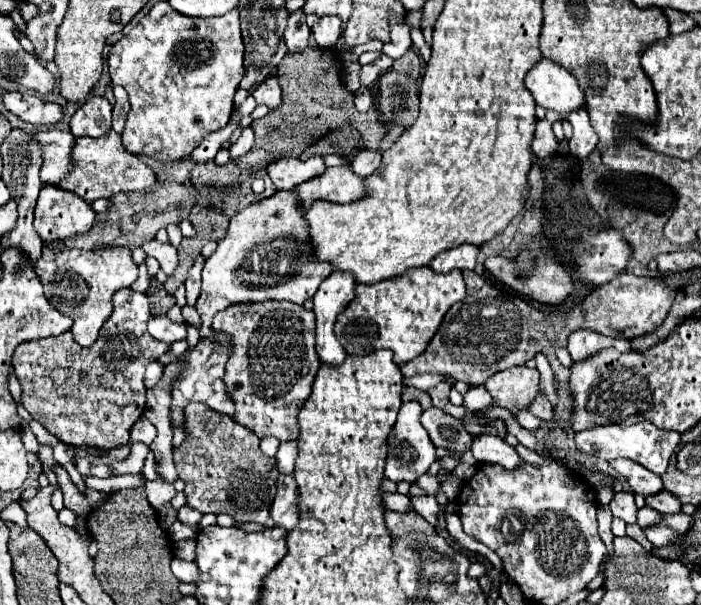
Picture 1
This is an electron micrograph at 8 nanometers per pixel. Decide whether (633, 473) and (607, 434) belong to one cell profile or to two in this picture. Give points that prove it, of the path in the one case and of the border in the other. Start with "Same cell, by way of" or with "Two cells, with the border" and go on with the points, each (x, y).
Two cells, with the border (610, 462), (618, 459), (631, 459), (642, 465), (642, 467), (646, 467), (648, 471), (661, 476)

